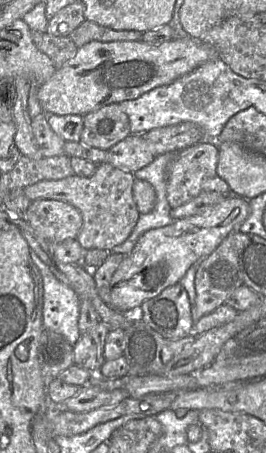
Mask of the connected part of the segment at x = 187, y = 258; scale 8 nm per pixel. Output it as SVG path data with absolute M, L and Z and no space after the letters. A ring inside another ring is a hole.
M235 194L202 214L175 219L167 226L143 233L130 253L114 272L110 280L111 307L124 314L138 316L141 304L180 281L189 267L207 257L220 242L238 230L250 213L249 200Z

